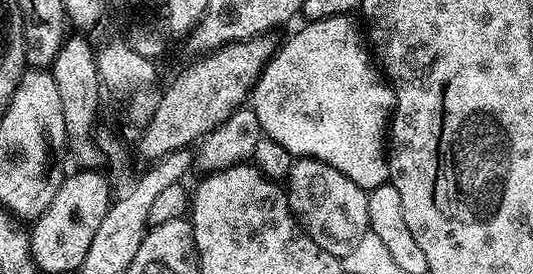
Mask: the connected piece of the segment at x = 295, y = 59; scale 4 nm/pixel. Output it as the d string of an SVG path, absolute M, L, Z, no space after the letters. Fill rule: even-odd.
M331 16L330 18L322 18L321 20L305 23L303 25L305 28L302 29L301 32L294 33L293 36L281 46L280 53L278 53L277 56L275 53L275 55L269 59L268 63L264 65L260 77L256 80L250 93L250 107L258 116L258 122L261 123L263 135L274 138L274 142L286 146L286 150L290 150L290 154L293 158L311 158L326 162L330 166L342 170L342 174L346 174L346 178L350 178L350 182L354 182L358 187L371 190L389 183L386 129L389 127L390 117L394 111L394 92L386 83L385 77L378 71L377 65L374 63L365 41L362 39L361 29L359 32L350 21L351 19L349 19L348 16Z

